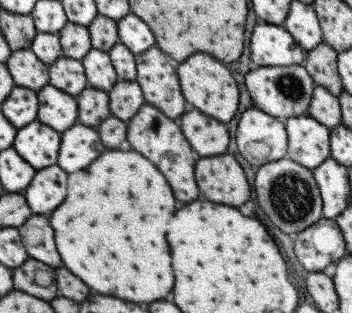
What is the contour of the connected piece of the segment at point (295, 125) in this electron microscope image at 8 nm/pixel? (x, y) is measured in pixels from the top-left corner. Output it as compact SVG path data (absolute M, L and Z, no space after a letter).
M306 115L283 120L287 135L284 158L312 171L329 157L329 129Z

